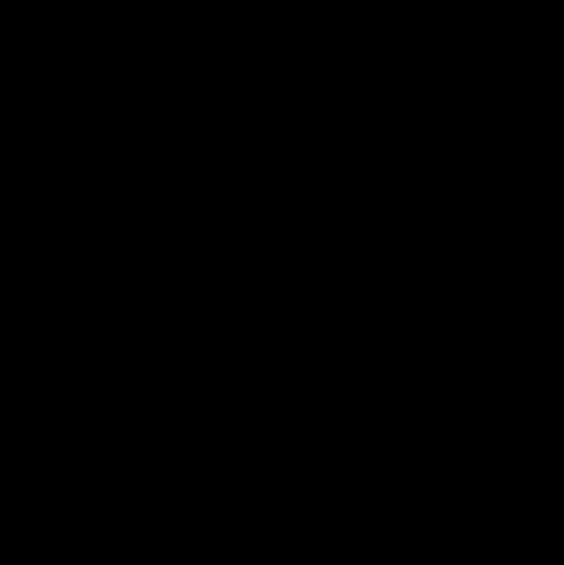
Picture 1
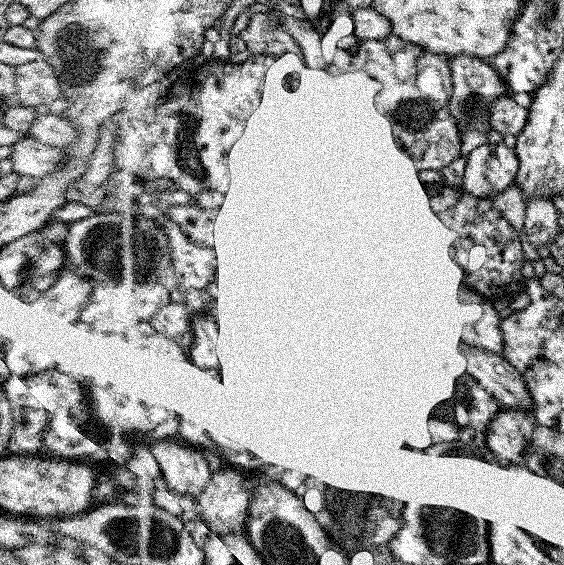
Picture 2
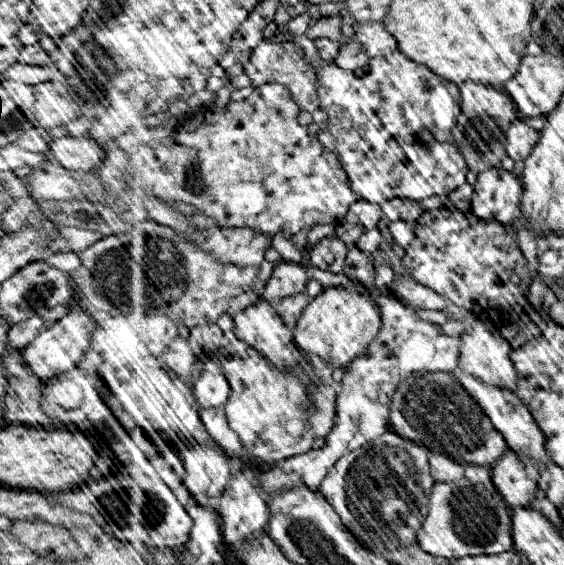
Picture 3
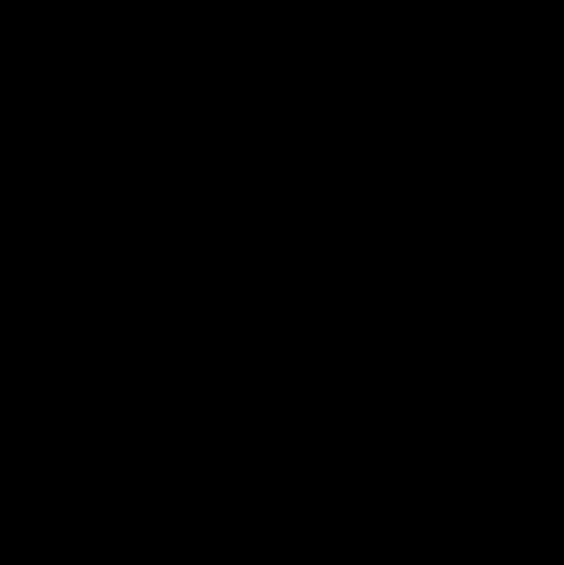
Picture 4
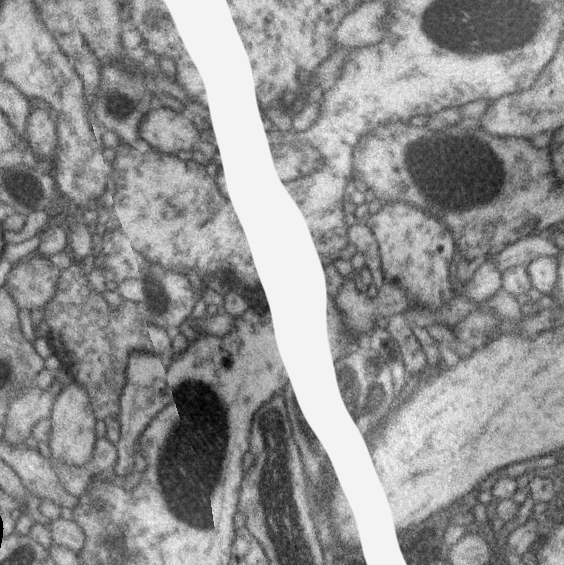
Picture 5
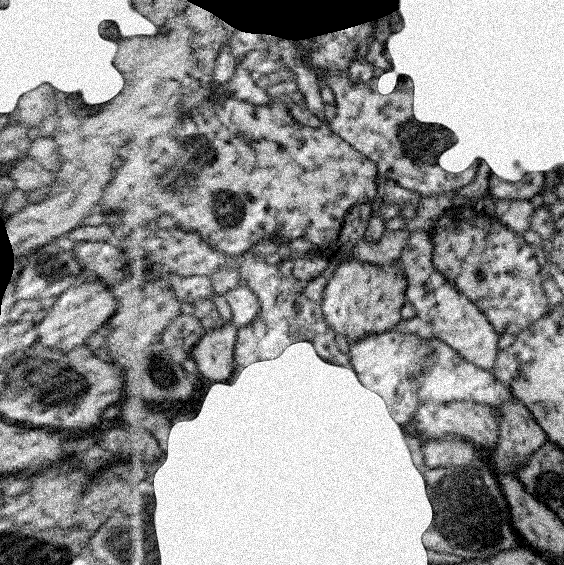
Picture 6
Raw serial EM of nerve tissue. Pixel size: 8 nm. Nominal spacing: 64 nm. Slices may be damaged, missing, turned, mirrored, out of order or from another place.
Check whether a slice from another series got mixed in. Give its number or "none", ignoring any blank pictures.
5

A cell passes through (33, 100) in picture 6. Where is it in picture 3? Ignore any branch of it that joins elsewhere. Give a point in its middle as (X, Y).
(56, 107)

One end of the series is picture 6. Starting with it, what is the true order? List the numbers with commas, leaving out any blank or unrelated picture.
6, 2, 3

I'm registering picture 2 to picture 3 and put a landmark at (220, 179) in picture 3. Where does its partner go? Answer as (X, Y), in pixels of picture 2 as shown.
(210, 153)

